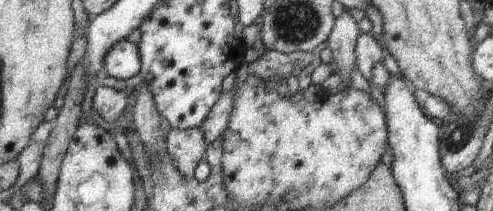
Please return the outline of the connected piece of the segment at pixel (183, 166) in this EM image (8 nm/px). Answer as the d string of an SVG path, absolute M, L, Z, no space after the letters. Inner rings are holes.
M201 126L181 131L170 131L165 139L167 153L173 165L187 177L194 177L194 170L205 159L207 142Z

